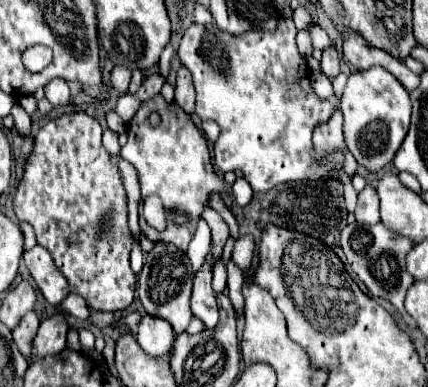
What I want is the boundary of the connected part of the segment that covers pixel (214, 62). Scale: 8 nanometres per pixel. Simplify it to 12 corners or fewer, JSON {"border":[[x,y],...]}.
{"border":[[293,21],[225,41],[193,23],[177,57],[215,165],[253,191],[329,177],[321,101]]}

